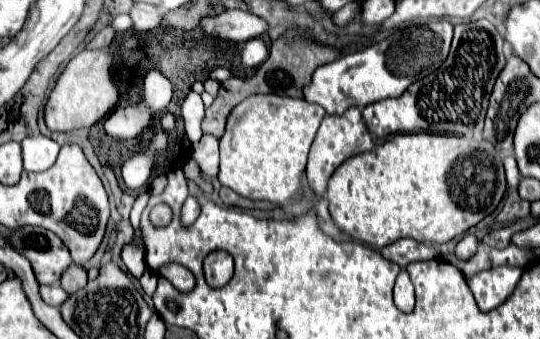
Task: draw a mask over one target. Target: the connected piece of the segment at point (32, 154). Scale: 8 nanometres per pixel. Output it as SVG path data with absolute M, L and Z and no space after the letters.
M30 136L22 140L22 158L26 172L42 172L48 170L58 156L58 142L46 136Z

